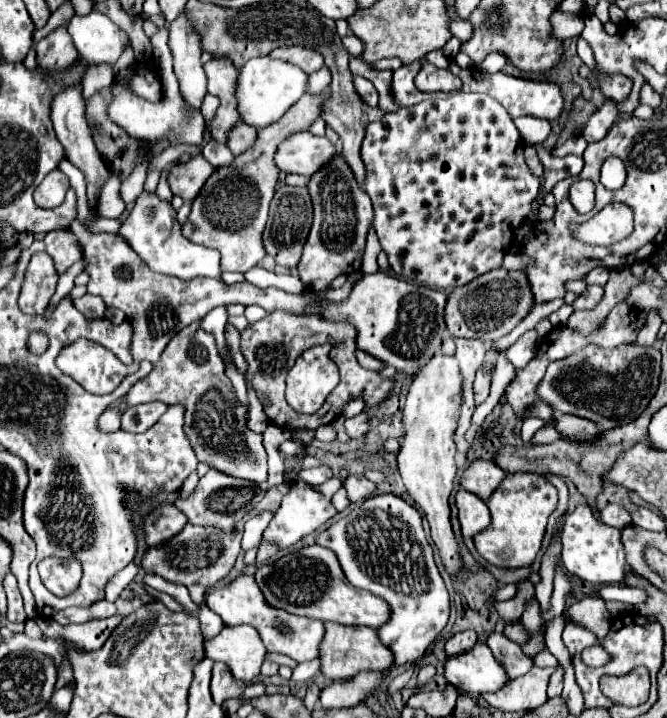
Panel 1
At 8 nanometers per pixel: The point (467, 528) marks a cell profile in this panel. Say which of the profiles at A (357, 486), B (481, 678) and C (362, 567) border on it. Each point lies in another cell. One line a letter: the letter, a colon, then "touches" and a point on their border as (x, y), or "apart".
A: apart
B: apart
C: apart

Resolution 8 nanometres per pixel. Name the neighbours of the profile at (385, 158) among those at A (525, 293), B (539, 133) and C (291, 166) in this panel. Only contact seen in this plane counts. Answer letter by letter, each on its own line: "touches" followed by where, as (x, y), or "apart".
A: touches (475, 279)
B: touches (519, 132)
C: apart

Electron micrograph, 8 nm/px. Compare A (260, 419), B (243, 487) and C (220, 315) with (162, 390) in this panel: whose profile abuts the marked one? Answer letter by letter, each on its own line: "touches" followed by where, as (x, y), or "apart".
A: touches (251, 429)
B: touches (238, 477)
C: touches (214, 338)

